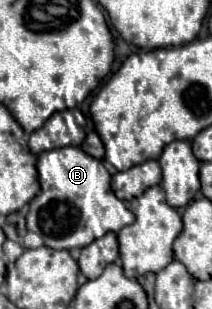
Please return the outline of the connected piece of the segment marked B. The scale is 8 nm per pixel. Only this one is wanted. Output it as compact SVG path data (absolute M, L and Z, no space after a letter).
M61 147L41 153L37 173L41 191L29 203L27 229L41 235L43 243L51 249L87 247L97 237L109 231L117 233L135 221L131 219L131 211L111 191L111 175L103 163L79 147Z

